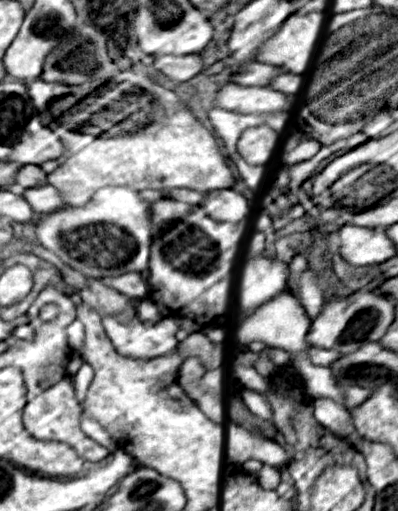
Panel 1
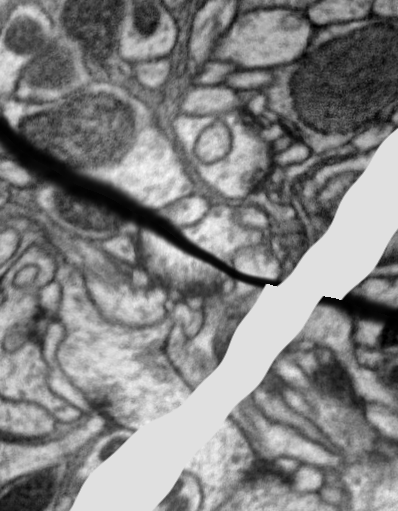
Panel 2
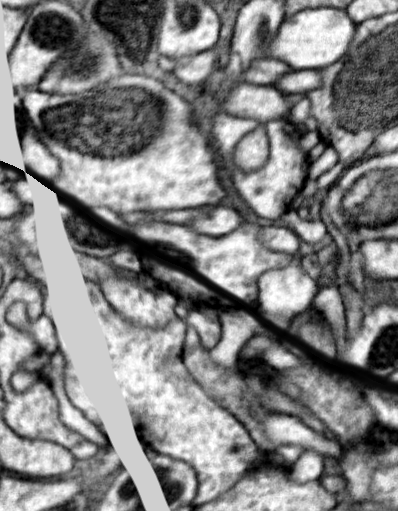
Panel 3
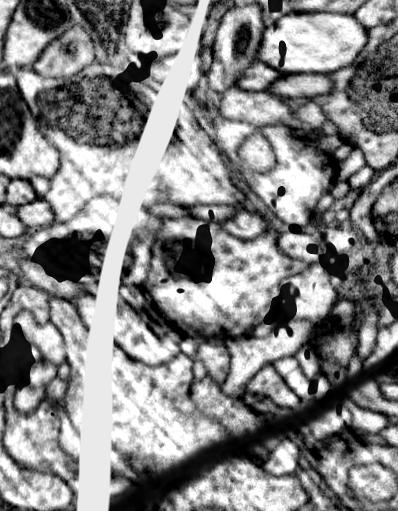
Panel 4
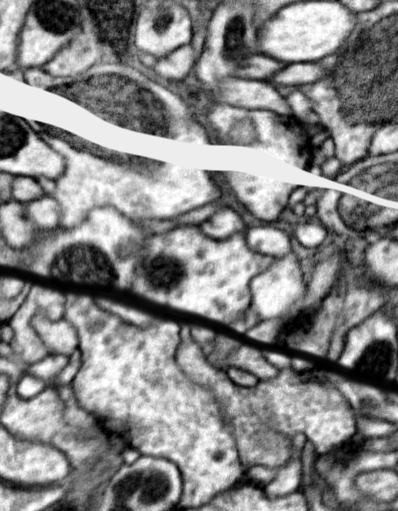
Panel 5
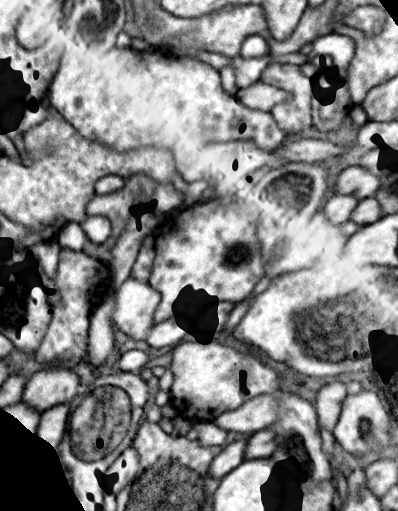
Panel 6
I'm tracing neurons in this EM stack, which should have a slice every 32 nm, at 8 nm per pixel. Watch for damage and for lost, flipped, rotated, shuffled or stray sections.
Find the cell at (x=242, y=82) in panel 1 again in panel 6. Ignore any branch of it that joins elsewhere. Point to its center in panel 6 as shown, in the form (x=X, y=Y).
(x=261, y=443)

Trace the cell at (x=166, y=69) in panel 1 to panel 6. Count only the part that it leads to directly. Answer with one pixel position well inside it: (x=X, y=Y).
(x=328, y=398)

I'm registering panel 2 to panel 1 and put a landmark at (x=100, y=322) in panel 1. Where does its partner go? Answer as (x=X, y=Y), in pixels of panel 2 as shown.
(x=83, y=285)

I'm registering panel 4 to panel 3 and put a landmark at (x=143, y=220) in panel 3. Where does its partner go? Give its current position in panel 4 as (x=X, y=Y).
(x=164, y=211)

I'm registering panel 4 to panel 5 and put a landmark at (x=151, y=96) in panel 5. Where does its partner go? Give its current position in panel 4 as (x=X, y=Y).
(x=143, y=99)

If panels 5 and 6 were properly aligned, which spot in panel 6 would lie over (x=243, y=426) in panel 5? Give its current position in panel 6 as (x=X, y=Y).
(x=78, y=143)

